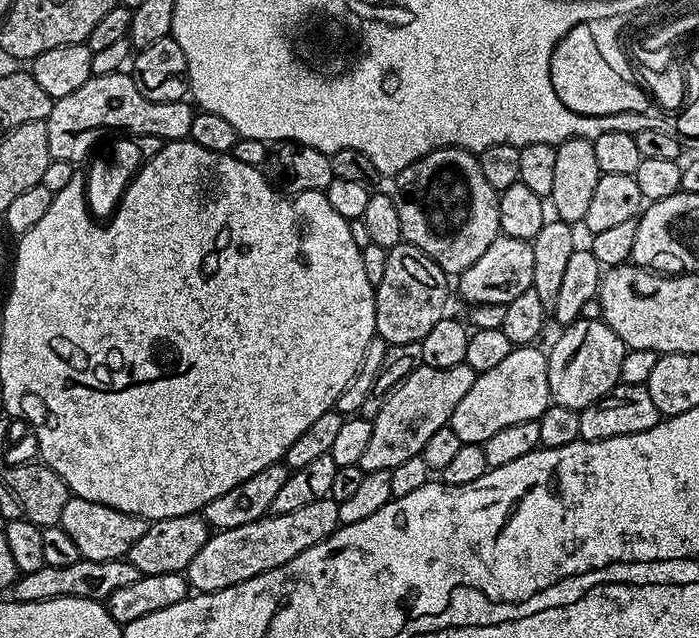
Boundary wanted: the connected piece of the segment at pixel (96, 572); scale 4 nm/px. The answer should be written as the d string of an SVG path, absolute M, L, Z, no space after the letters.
M80 558L76 563L66 567L50 567L44 564L35 567L29 574L22 574L10 589L10 598L14 601L32 602L54 597L80 597L104 602L114 590L128 586L131 582L138 582L144 574L139 565L136 567L128 561L130 560L124 558L110 561Z

